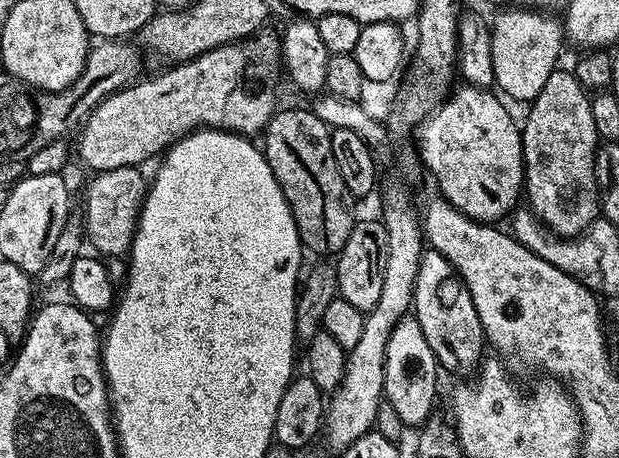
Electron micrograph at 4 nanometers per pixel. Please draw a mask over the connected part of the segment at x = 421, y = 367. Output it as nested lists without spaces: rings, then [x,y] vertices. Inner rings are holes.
[[[415,317],[400,319],[391,329],[391,337],[387,337],[385,360],[383,361],[383,399],[389,402],[405,429],[417,429],[429,422],[434,414],[433,406],[437,403],[437,371],[439,364],[435,353],[431,353],[431,345],[427,345],[427,337],[423,337],[423,329],[419,329],[419,321]]]

